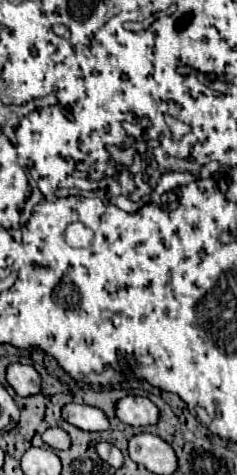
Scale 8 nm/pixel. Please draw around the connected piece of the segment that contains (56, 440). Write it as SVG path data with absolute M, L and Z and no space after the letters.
M48 428L48 430L42 434L42 440L44 440L48 446L56 448L56 450L66 450L66 448L70 448L70 436L68 436L68 432L64 432L64 430L60 430L60 428Z

